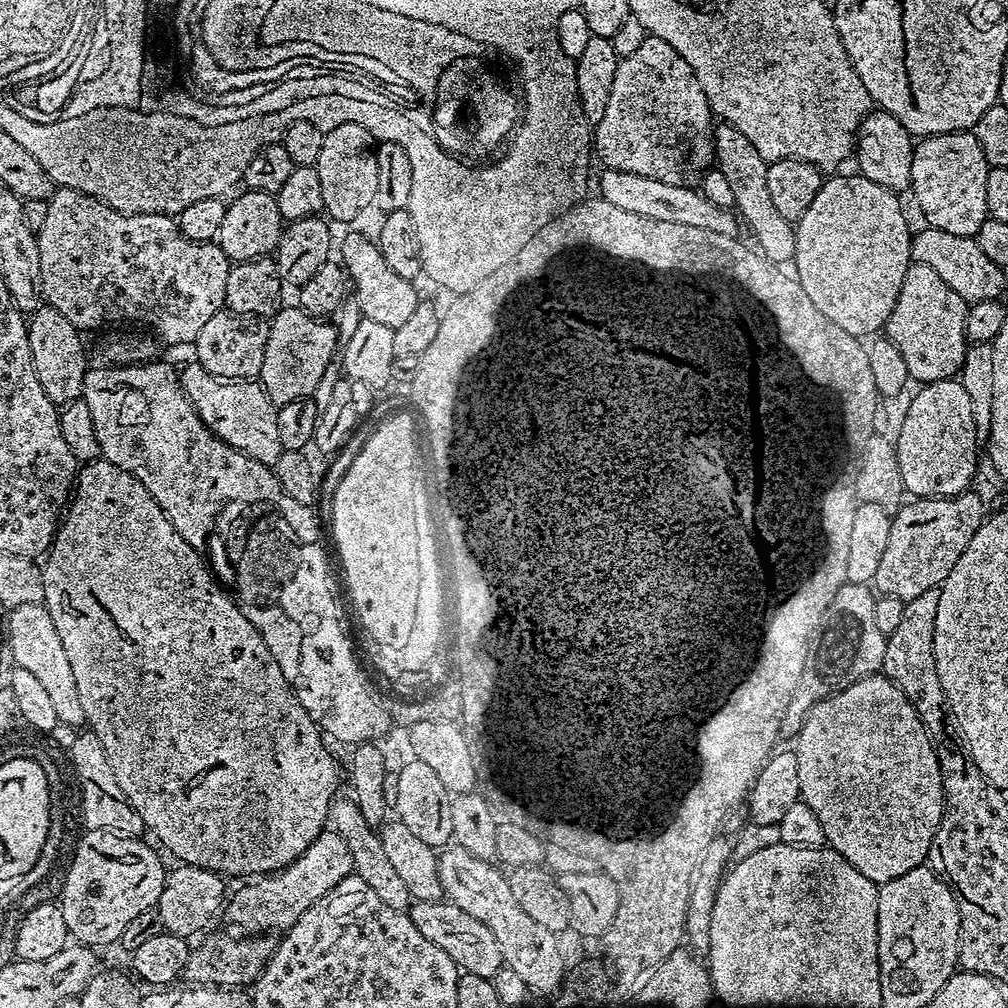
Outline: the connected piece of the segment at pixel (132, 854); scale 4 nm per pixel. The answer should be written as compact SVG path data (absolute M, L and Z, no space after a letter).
M85 831L83 835L76 853L72 856L72 865L66 868L65 886L58 897L62 918L66 918L68 935L77 945L115 945L119 941L122 930L126 930L127 924L133 918L138 918L138 914L155 909L164 889L166 867L164 868L163 862L160 861L161 853L151 843L143 844L140 838L133 838L131 835L119 832Z

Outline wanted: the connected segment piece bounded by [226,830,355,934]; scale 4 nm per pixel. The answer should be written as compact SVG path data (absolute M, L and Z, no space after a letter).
M325 830L287 868L257 879L260 880L257 884L240 888L233 896L231 893L226 904L228 920L233 924L231 927L244 934L273 934L287 930L294 922L298 922L302 913L314 906L314 902L318 902L318 898L330 894L334 886L353 875L354 866L354 858L346 840L336 830Z

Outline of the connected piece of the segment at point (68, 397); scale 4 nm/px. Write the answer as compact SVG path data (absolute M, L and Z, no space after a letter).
M42 307L31 319L30 335L32 338L32 357L38 374L38 382L42 382L42 390L58 406L72 404L83 397L86 392L84 379L88 376L88 356L84 353L84 340L81 329L74 327L58 310Z

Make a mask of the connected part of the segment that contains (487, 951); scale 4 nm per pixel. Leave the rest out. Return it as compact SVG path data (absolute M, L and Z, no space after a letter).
M449 902L430 904L413 903L410 915L414 926L438 950L442 950L452 959L461 973L469 972L469 977L480 982L488 982L501 971L500 946L493 934L469 916L458 906Z

